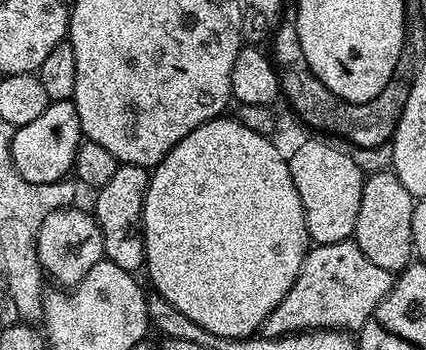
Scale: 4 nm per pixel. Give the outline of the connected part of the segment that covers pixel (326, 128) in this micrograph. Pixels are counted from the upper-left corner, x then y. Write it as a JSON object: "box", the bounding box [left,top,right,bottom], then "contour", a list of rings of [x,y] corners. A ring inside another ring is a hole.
{"box":[270,33,410,147],"contour":[[[273,33],[270,47],[270,56],[276,67],[276,77],[280,81],[283,100],[288,100],[287,108],[293,111],[309,130],[317,129],[320,132],[317,134],[327,135],[329,138],[336,137],[332,139],[348,141],[358,147],[378,147],[391,142],[396,133],[396,124],[400,122],[400,116],[406,107],[410,88],[407,80],[394,79],[377,97],[366,103],[350,103],[334,95],[334,91],[330,91],[330,87],[326,87],[326,83],[322,83],[322,79],[314,75],[310,63],[306,63],[306,55],[302,55],[302,43],[280,41],[279,35]]]}

